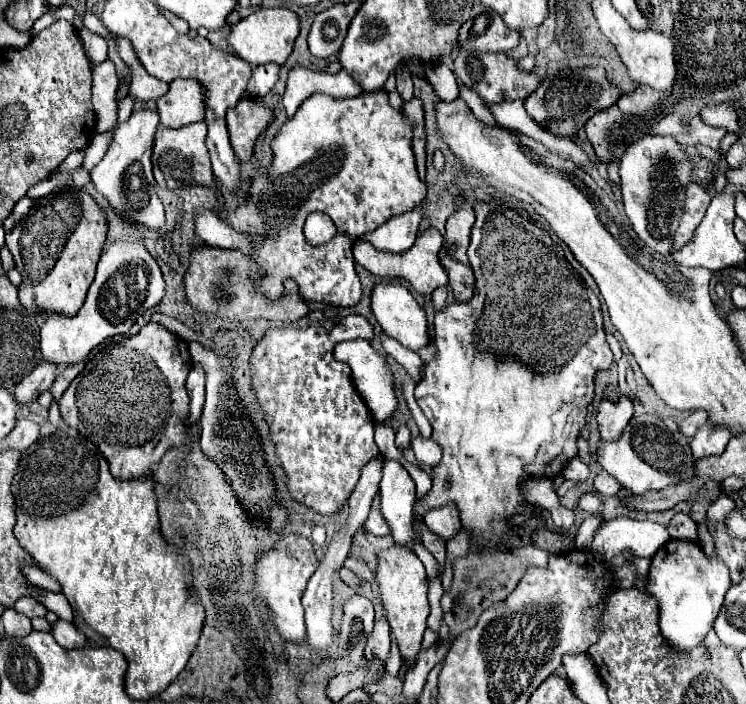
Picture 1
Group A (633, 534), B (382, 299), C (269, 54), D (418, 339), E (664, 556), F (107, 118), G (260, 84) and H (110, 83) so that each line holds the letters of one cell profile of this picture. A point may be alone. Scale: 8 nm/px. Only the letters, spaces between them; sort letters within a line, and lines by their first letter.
A
B D
C
E
F H
G

